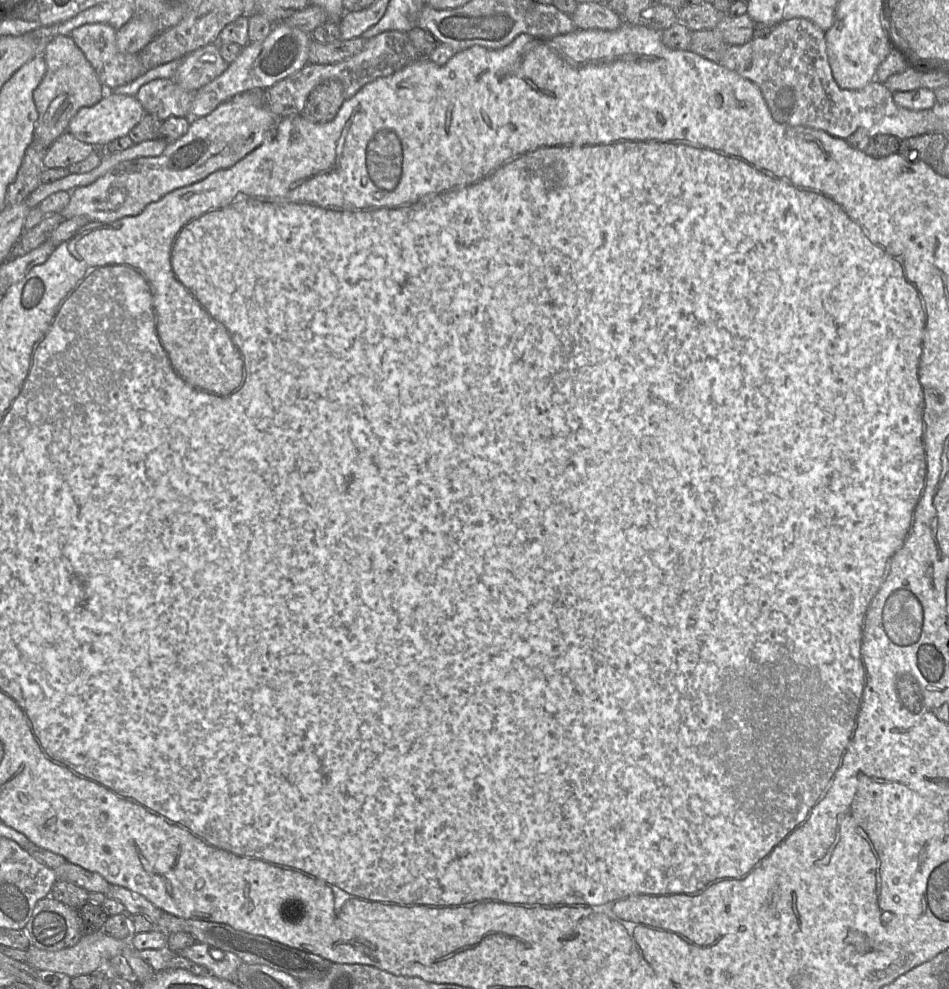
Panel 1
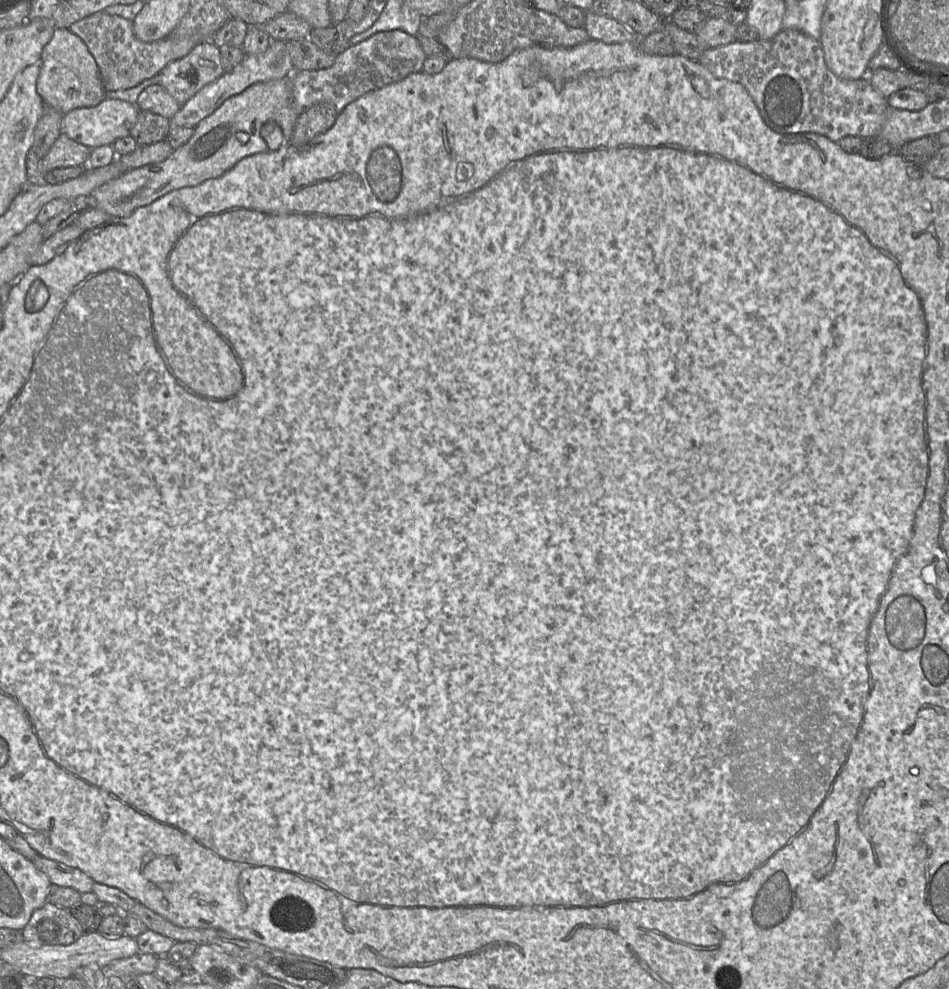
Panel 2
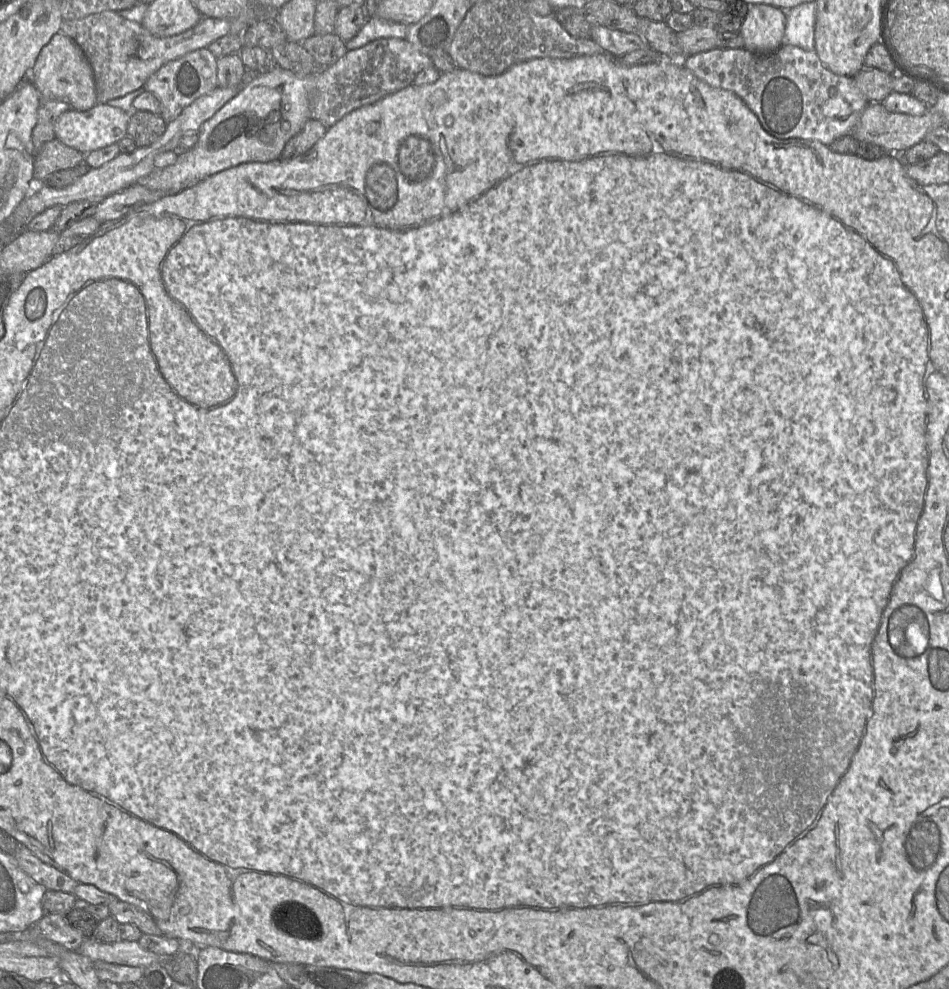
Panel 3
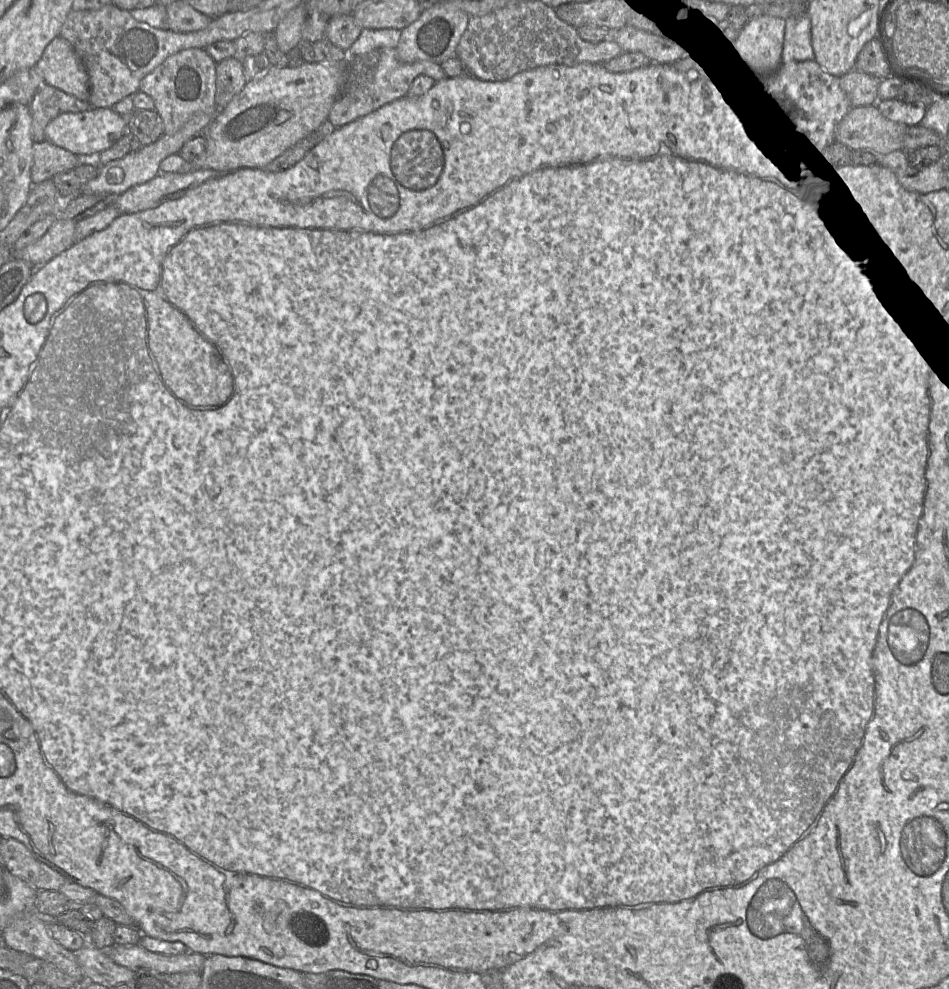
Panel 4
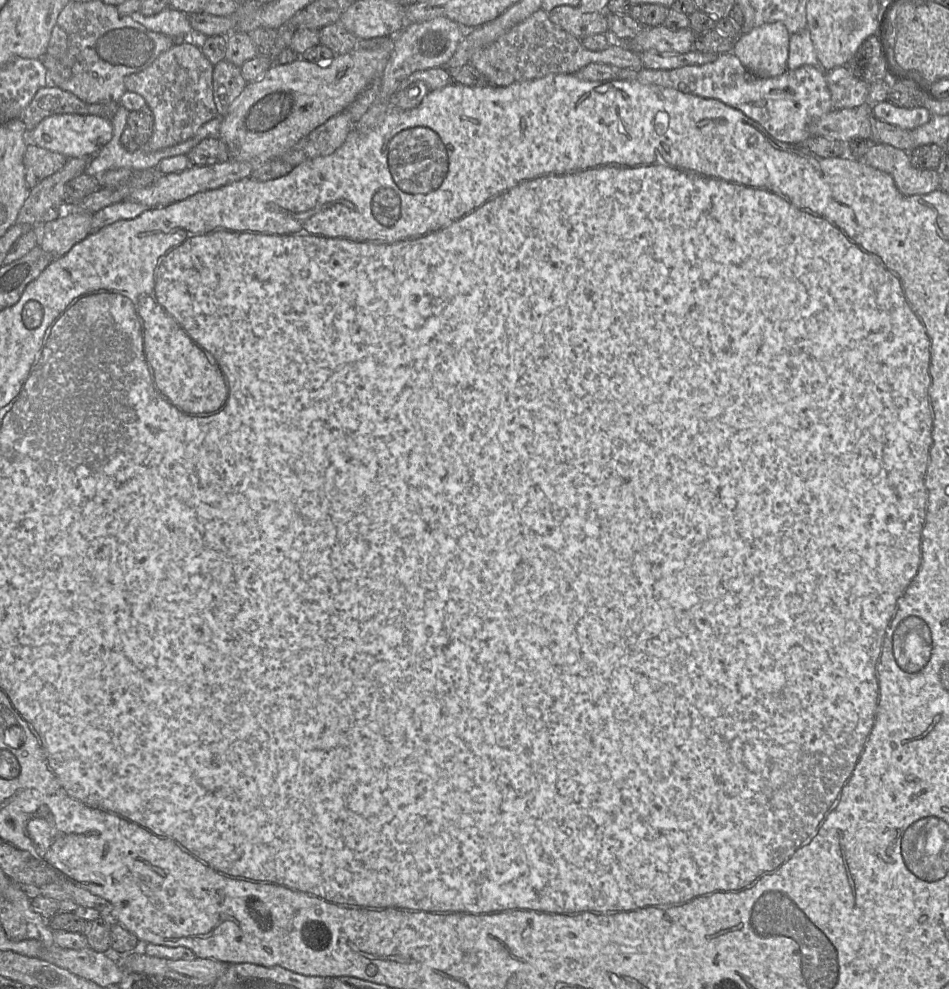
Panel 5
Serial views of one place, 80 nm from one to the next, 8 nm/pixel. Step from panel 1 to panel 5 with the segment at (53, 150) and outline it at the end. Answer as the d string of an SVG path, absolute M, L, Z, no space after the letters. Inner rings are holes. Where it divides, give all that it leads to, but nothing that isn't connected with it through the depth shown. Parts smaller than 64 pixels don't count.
M28 143L23 157L28 187L34 188L42 180L61 170L67 161L68 158L60 153Z

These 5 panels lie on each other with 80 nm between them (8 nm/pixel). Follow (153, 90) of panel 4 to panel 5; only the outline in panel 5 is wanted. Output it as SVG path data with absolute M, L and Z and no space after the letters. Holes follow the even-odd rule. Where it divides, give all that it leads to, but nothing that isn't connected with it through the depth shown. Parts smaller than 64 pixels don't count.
M176 42L144 70L125 77L126 91L141 95L154 116L154 129L146 148L159 151L191 138L197 130L218 116L213 96L214 65L194 42Z

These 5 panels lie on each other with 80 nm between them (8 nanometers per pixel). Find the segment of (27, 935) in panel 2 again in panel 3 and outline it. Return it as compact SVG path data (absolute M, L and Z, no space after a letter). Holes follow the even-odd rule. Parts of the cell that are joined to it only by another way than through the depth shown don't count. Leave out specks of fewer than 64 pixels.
M45 914L35 926L46 939L70 951L78 951L87 938L61 914Z

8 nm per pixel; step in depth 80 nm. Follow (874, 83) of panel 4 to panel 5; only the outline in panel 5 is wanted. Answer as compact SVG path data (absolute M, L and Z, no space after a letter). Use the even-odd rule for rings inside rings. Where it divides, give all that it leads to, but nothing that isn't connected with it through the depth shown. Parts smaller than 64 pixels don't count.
M841 66L826 72L833 110L857 108L867 101L870 85Z

